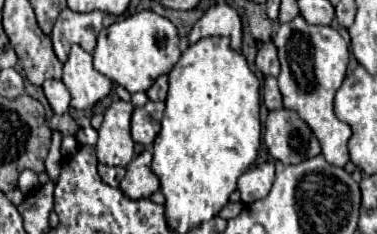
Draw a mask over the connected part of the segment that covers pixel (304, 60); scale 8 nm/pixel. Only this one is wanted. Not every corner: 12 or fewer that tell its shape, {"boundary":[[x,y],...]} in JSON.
{"boundary":[[297,16],[273,42],[283,106],[311,126],[327,162],[349,162],[333,98],[349,48]]}

